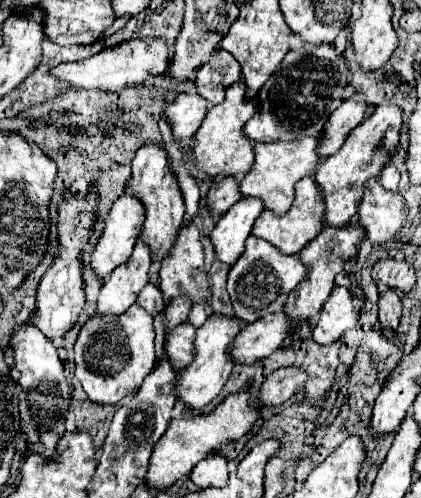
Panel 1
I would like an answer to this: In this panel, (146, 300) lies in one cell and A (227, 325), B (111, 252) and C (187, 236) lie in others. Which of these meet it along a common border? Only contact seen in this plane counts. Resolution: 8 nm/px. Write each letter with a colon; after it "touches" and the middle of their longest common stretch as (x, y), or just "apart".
A: apart
B: apart
C: touches (162, 292)

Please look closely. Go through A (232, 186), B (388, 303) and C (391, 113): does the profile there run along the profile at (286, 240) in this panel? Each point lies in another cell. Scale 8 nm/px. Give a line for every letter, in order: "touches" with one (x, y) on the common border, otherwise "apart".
A: apart
B: apart
C: touches (324, 198)

